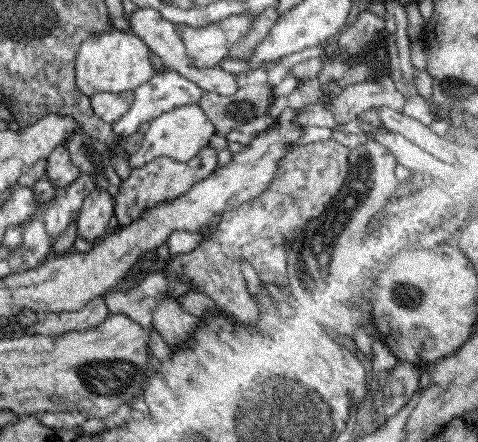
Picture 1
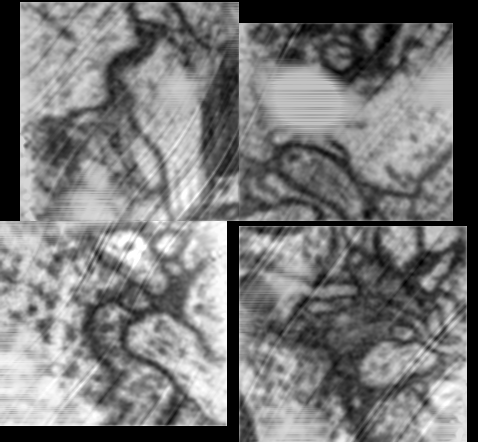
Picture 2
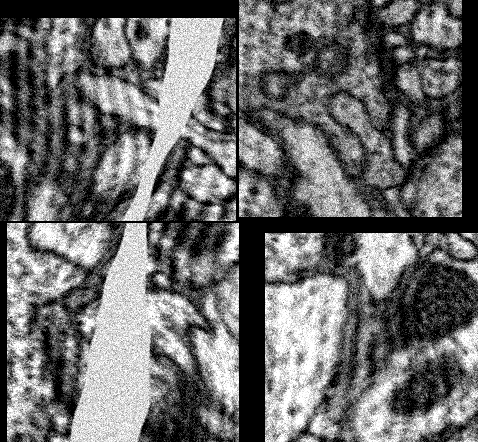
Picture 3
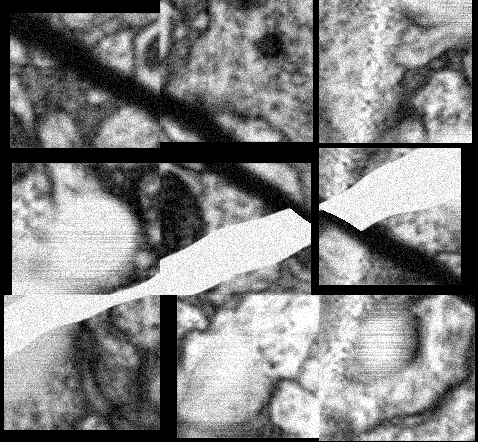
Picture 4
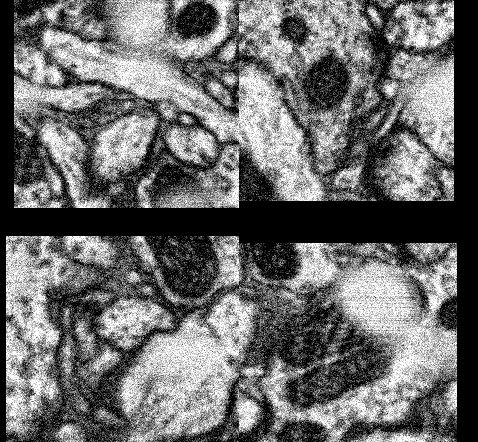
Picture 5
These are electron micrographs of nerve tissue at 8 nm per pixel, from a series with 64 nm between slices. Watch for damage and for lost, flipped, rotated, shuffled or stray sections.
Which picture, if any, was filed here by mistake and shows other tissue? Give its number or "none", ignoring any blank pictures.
1

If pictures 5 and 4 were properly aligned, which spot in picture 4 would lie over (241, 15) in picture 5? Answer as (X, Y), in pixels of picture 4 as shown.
(218, 38)

